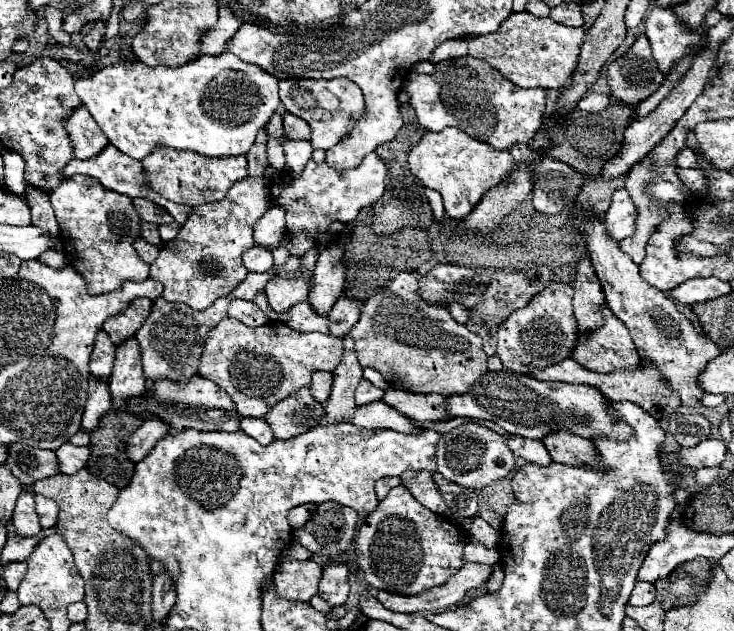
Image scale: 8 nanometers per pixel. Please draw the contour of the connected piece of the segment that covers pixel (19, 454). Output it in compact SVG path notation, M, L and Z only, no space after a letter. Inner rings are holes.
M21 442L9 444L7 466L23 486L31 486L37 480L59 474L55 452L33 448Z

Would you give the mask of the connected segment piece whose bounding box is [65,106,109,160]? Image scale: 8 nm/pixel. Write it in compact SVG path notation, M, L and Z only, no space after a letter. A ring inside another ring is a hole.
M79 106L67 118L65 128L69 130L69 138L73 142L75 156L79 156L81 160L89 160L89 158L97 156L109 144L109 140L105 138L105 134L101 134L101 128L97 126L97 122L93 122L93 118L91 118L89 110L85 110L85 106Z

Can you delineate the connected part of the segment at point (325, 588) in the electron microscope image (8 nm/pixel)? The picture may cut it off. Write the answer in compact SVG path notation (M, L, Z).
M331 562L323 568L323 576L319 582L319 596L331 606L341 606L349 594L349 564Z

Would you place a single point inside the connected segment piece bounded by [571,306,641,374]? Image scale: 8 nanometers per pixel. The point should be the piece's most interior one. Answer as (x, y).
(611, 347)

